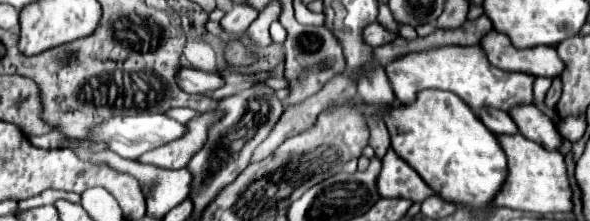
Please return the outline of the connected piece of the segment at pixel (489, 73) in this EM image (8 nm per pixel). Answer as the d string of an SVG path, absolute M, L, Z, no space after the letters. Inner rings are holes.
M441 46L427 48L419 52L409 52L397 62L389 62L385 66L387 78L391 82L393 94L401 104L413 102L415 94L425 88L439 88L457 94L471 110L479 110L483 106L493 106L499 110L509 110L517 104L533 104L533 76L523 72L503 72L493 68L479 46Z

